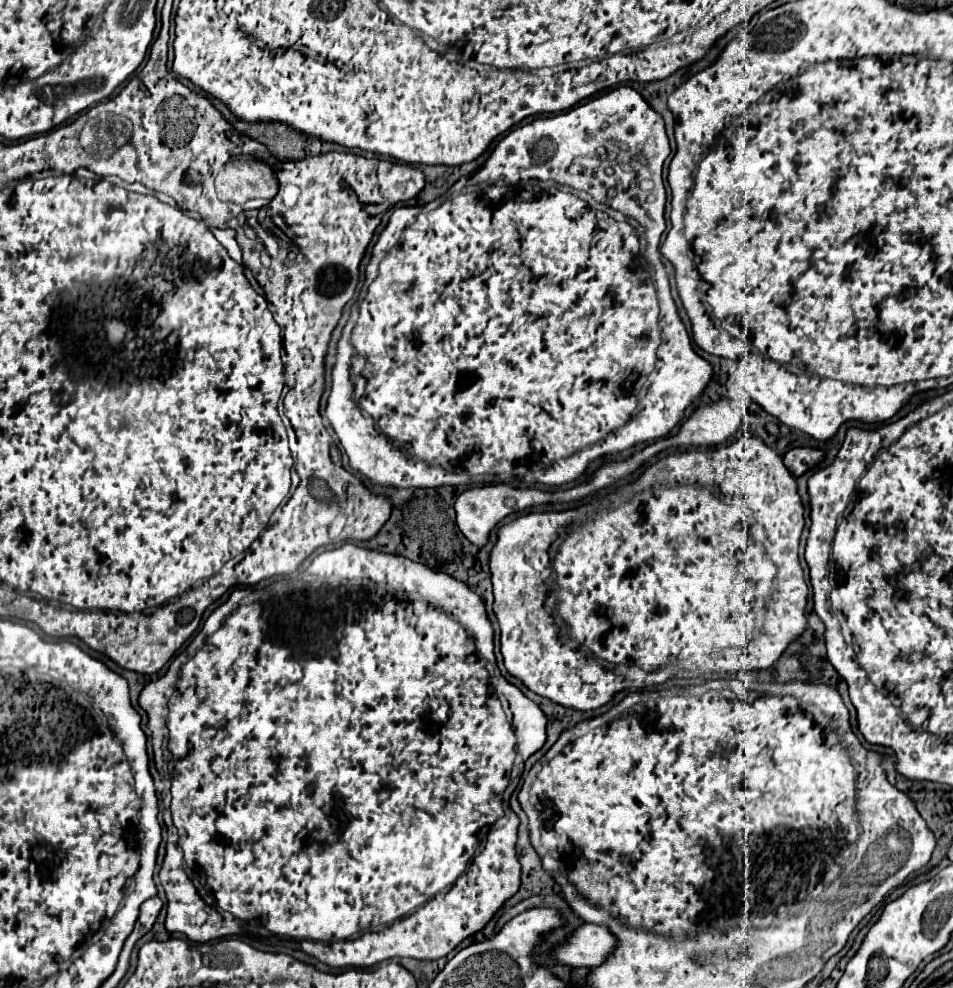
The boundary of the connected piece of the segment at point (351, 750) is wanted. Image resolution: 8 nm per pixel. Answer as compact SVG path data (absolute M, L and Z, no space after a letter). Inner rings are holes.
M343 544L343 546L339 546L339 548L333 548L333 550L323 550L323 552L319 552L315 558L313 558L313 562L305 568L305 570L301 570L301 572L295 572L295 574L291 574L291 576L285 576L285 578L281 578L281 580L275 580L275 582L271 582L271 584L267 584L265 588L261 588L261 590L235 590L233 594L231 594L231 600L227 602L227 604L220 605L205 621L203 628L200 630L191 645L188 648L192 648L186 650L186 652L195 652L197 650L197 654L183 666L183 670L181 670L181 674L179 674L179 668L181 666L177 666L177 662L173 662L171 666L169 666L169 670L167 670L167 674L165 676L161 676L159 680L155 680L155 682L149 682L143 690L141 690L141 694L139 694L139 706L145 710L145 714L147 714L147 732L149 732L149 736L151 736L151 742L153 742L153 754L155 754L155 766L157 766L157 770L161 772L161 776L163 776L163 780L165 780L165 788L163 788L163 792L161 792L161 802L163 804L169 804L169 800L171 800L171 796L173 796L173 800L171 800L171 816L173 816L173 824L175 824L175 828L177 828L177 834L179 834L179 840L177 840L177 834L175 834L175 830L169 826L169 830L167 830L167 854L165 854L165 860L163 860L163 866L161 866L161 870L159 870L159 878L161 878L161 884L163 884L163 888L165 888L165 896L167 896L167 916L165 916L165 928L167 928L167 932L181 932L181 934L185 934L189 940L193 940L193 942L209 942L209 940L219 940L219 938L227 938L227 936L239 936L239 932L241 932L241 920L243 922L247 922L247 924L251 924L251 926L255 926L255 928L265 928L265 930L269 930L271 934L275 934L275 936L279 936L281 938L292 939L296 941L303 940L315 940L315 942L301 942L299 944L299 950L303 950L305 954L309 954L309 956L315 956L319 962L323 962L323 964L327 964L327 966L331 966L331 968L347 968L347 966L357 966L357 968L369 968L369 966L375 966L375 964L379 964L379 962L383 962L383 960L389 960L389 958L415 958L415 960L437 960L437 958L443 958L443 956L447 956L451 950L455 950L465 938L469 938L469 936L473 936L473 934L477 934L477 932L481 932L483 928L485 928L485 924L495 916L495 912L503 906L503 902L505 900L509 900L517 890L519 890L519 884L521 884L521 880L519 880L519 866L517 866L517 862L515 862L515 866L513 866L513 878L505 878L505 882L497 882L497 892L495 892L495 896L485 896L485 894L479 894L479 892L475 892L475 890L471 890L471 884L469 882L463 882L459 876L465 872L465 868L467 868L467 864L471 862L471 858L473 858L473 850L477 850L479 846L481 846L481 842L483 842L483 838L487 836L487 830L491 828L491 824L497 820L497 818L501 818L503 816L503 792L505 792L505 788L507 788L507 784L509 784L509 772L511 772L511 768L513 768L513 758L515 758L515 734L513 734L513 730L511 730L511 724L507 722L507 716L505 716L505 710L503 710L503 706L501 706L501 702L499 702L499 698L497 698L497 694L495 694L495 690L493 690L493 686L491 686L491 680L489 680L489 672L487 672L487 668L485 668L485 662L481 662L481 658L479 658L479 654L475 654L475 646L476 651L481 650L481 647L494 647L494 630L493 626L491 626L491 620L487 618L487 610L485 610L485 604L483 604L483 600L467 586L467 584L463 584L463 582L459 582L459 580L455 580L455 578L451 578L449 574L445 574L445 572L435 572L435 570L431 570L429 566L425 566L425 564L419 564L419 562L411 562L411 560L407 560L407 558L403 558L403 556L395 556L395 554L383 554L383 552L377 552L377 550L369 550L369 548L364 548L361 546L355 546L355 544ZM245 596L249 596L249 598L255 598L255 600L251 600L251 602L243 602L243 598ZM165 742L167 742L167 750L171 752L171 758L173 758L173 776L171 776L171 796L169 796L169 778L167 778L167 774L163 772L163 770L167 770L167 760L165 760L165 756L163 756L163 750L165 750ZM183 860L185 860L185 870L189 872L189 874L193 874L193 878L197 878L199 882L201 882L201 886L213 896L213 900L215 900L215 906L217 908L221 908L221 910L225 910L225 912L229 912L229 914L233 914L231 918L229 916L223 916L219 910L215 910L215 908L211 908L211 906L207 906L203 900L201 900L201 896L197 894L197 890L195 890L195 886L193 886L193 882L187 878L187 874L185 874L185 870L183 870ZM353 934L361 934L359 938L355 938L355 940L347 940L349 936L353 936Z

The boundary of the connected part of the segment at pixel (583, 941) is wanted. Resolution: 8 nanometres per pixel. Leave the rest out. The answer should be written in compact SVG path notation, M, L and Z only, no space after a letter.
M583 924L573 932L565 946L551 952L551 958L575 968L595 968L609 958L615 946L617 938L609 932L609 928L599 924Z

